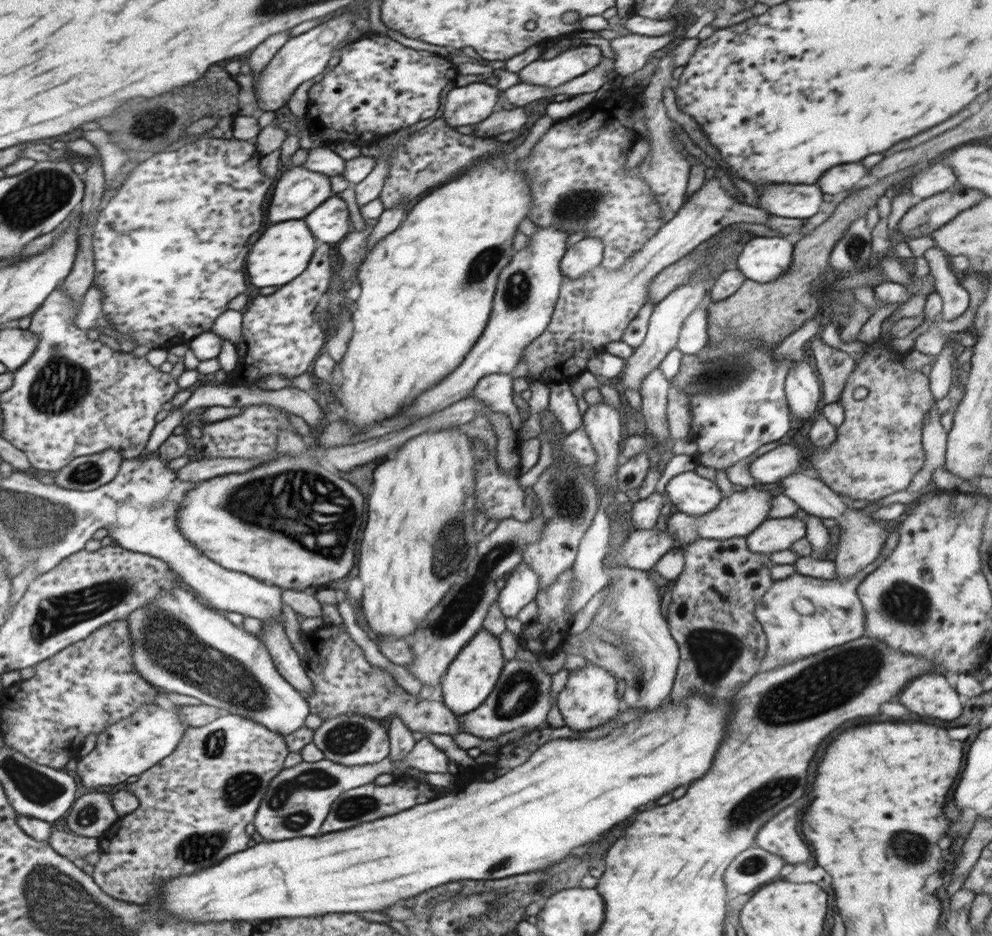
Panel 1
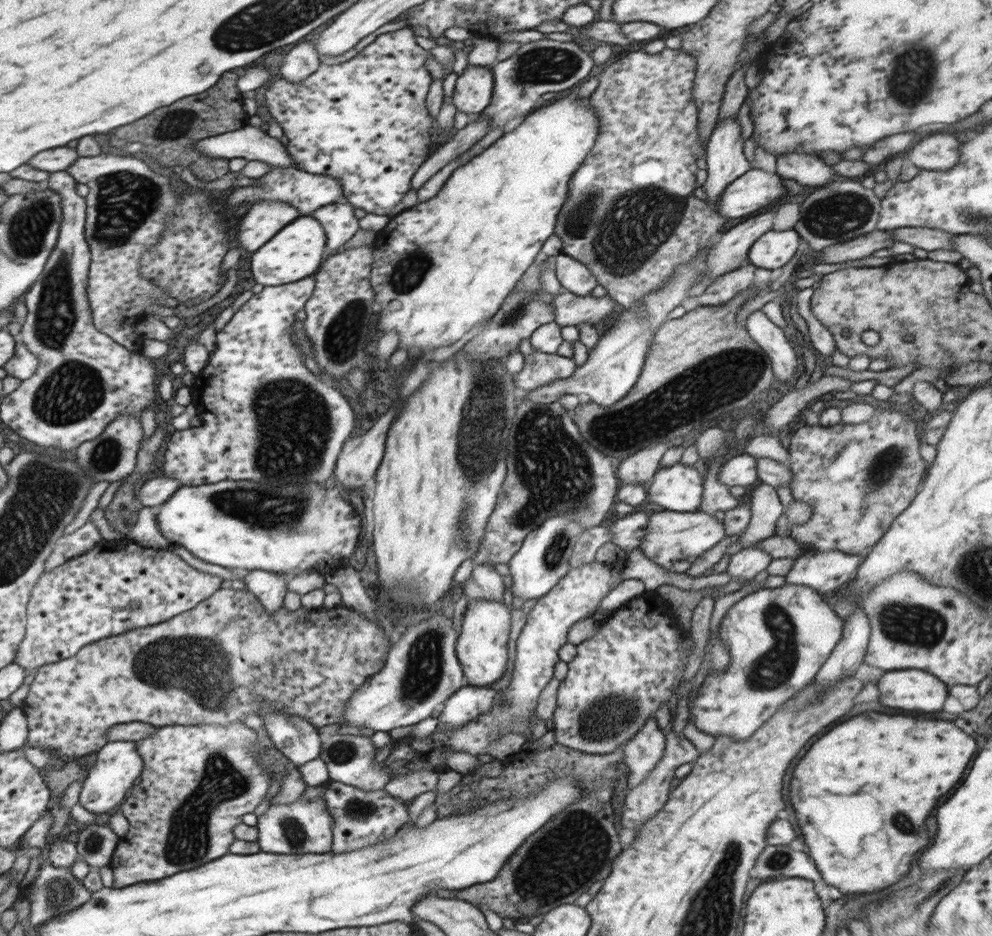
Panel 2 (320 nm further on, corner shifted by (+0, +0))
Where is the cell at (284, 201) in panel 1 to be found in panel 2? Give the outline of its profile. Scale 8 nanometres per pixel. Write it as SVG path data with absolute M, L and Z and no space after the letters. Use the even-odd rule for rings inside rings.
M258 202L240 220L240 234L236 226L236 240L244 250L256 252L258 248L262 248L262 244L276 236L278 230L301 216L298 210L294 210L294 206L285 202Z

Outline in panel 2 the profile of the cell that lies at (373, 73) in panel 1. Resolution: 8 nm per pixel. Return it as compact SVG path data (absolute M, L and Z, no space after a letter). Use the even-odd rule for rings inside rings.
M407 26L379 35L374 42L367 45L361 52L348 61L342 62L341 64L332 64L332 66L321 64L312 76L308 76L306 80L302 80L300 83L292 83L282 79L271 82L267 86L265 103L269 108L269 114L272 114L273 119L283 128L283 135L289 140L286 147L294 166L310 174L326 174L335 178L342 187L343 201L356 206L356 208L361 208L366 213L376 215L388 215L388 213L391 213L394 206L406 196L406 192L411 188L411 180L414 173L429 156L428 151L431 147L430 138L432 130L436 126L436 120L433 120L429 115L426 104L430 85L434 82L432 72L426 68L425 62L428 60L428 57L433 56L431 56L428 50L418 46L418 43L415 41L414 31Z

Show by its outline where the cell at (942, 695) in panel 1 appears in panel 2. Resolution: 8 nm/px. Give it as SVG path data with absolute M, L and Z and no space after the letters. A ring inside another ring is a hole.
M922 670L886 672L880 678L878 688L884 706L916 712L938 712L948 696L948 688Z

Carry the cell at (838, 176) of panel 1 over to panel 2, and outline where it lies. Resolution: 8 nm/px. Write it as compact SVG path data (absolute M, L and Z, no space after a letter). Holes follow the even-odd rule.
M787 152L777 156L777 174L796 180L803 186L822 186L838 175L833 168L816 156Z

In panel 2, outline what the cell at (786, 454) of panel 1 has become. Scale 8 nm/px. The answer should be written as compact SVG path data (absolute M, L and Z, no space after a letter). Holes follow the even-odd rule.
M742 453L739 456L728 458L718 471L718 481L726 487L750 486L758 482L756 457Z

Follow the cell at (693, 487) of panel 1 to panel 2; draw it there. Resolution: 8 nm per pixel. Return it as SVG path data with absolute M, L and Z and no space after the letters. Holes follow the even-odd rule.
M679 462L669 467L660 467L647 487L652 502L674 512L694 512L704 497L700 472Z

